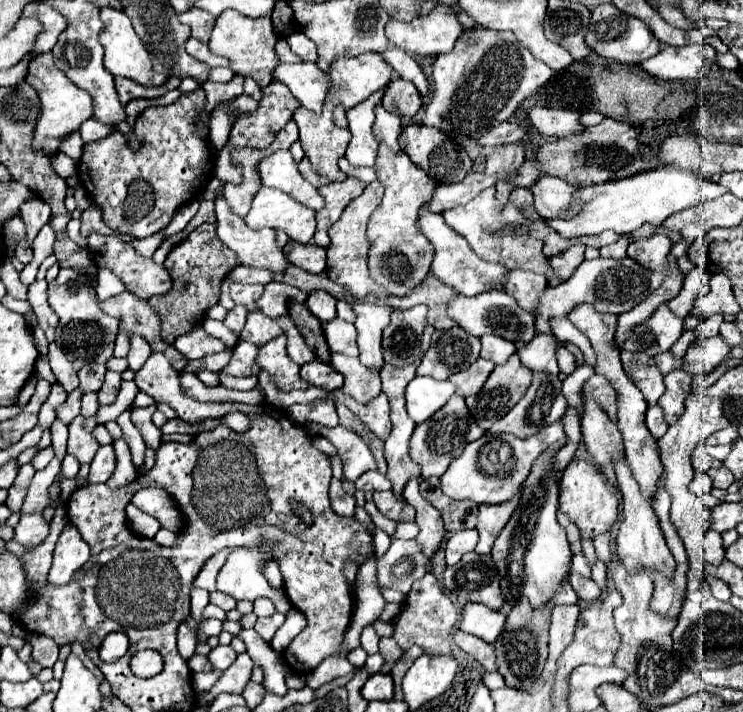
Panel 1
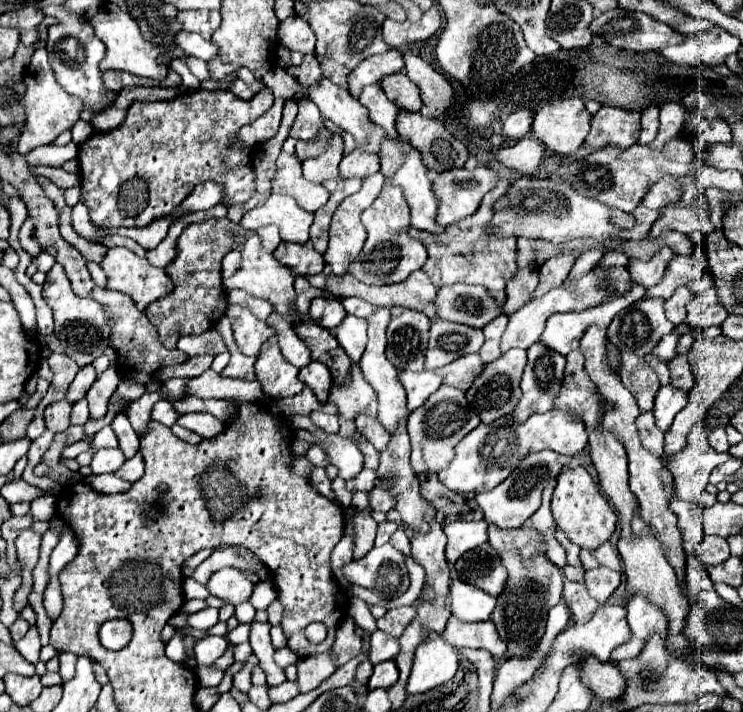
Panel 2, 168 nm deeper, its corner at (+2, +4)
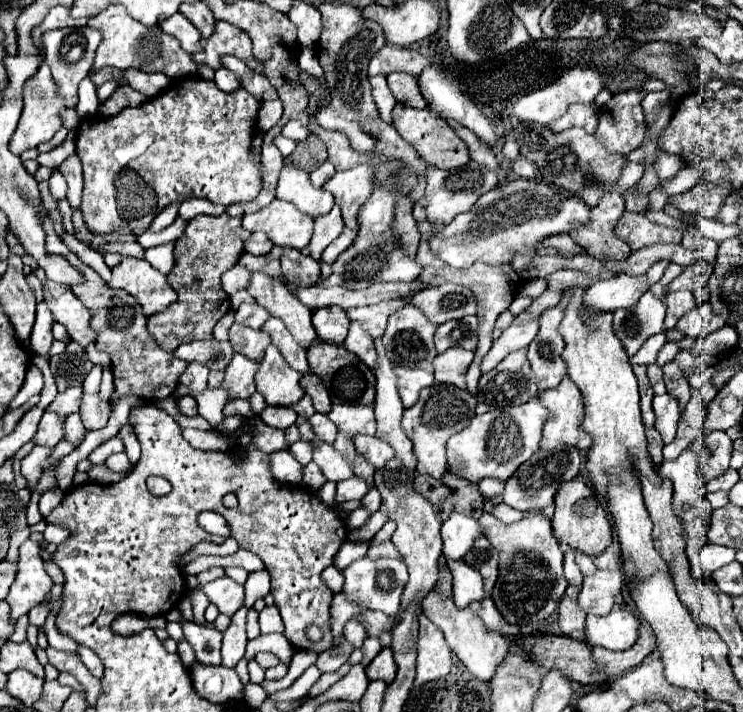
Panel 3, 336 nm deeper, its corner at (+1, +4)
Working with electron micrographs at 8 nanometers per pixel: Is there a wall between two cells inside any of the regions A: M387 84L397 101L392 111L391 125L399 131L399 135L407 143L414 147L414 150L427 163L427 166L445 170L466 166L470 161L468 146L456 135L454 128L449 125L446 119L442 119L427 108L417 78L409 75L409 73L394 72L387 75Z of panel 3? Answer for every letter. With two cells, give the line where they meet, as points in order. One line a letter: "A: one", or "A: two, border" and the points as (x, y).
A: two, border (397, 102), (403, 102), (415, 108), (426, 108)

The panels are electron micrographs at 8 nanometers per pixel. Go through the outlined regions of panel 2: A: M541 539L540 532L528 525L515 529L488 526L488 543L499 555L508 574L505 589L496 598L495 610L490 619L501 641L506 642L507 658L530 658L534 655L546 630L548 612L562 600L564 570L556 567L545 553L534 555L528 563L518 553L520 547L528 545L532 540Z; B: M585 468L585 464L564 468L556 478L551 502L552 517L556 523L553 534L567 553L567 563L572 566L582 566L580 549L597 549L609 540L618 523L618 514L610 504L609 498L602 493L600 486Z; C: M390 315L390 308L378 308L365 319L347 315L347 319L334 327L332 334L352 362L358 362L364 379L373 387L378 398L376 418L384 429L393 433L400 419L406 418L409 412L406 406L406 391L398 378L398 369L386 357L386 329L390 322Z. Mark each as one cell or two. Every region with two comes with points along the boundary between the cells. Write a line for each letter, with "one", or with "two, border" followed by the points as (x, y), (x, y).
A: one
B: two, border (556, 526), (568, 538), (580, 548)
C: two, border (365, 319), (367, 342), (358, 361)

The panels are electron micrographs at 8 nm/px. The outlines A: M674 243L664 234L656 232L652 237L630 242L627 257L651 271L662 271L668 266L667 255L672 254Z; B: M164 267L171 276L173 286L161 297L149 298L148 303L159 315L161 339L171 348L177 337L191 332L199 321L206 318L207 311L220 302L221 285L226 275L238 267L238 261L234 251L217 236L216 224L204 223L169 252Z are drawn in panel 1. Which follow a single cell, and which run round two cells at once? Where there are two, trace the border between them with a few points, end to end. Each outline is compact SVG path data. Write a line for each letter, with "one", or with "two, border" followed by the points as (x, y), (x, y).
A: one
B: one

